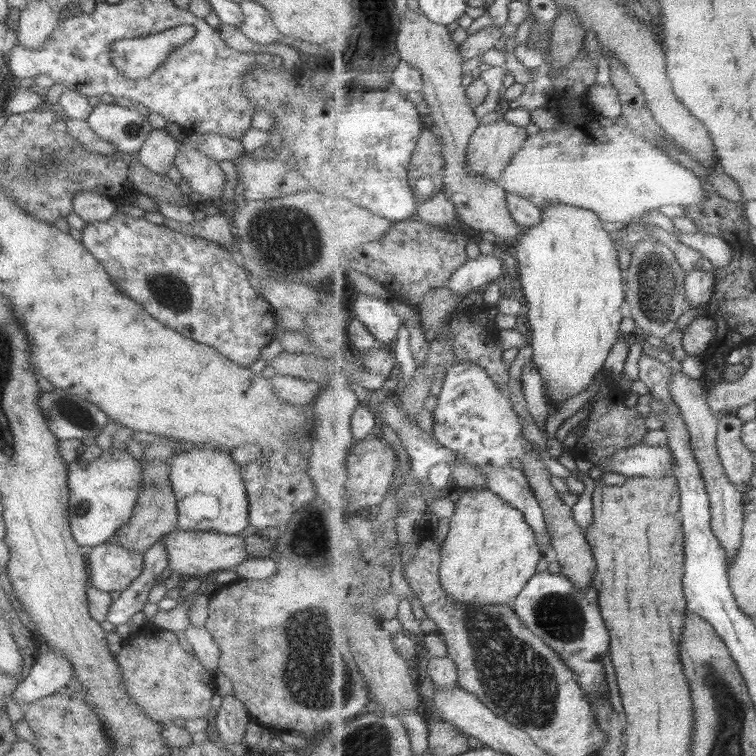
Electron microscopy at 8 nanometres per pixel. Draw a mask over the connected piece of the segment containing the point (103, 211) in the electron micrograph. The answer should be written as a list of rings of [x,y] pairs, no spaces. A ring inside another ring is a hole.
[[[92,190],[78,192],[73,199],[73,212],[88,223],[105,222],[115,216],[117,207],[115,202],[102,194]]]

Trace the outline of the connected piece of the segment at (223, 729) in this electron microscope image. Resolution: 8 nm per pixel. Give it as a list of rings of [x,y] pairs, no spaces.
[[[224,696],[217,708],[216,730],[222,746],[236,750],[244,745],[244,735],[252,718],[236,696]]]

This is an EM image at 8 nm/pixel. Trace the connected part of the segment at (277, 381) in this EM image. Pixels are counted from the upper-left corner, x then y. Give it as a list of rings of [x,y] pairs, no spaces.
[[[270,373],[274,394],[290,404],[300,404],[310,408],[312,402],[322,391],[318,382],[300,380],[294,376],[282,376]]]

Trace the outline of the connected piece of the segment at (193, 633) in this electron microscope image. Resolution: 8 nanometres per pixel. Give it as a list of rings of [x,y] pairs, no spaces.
[[[191,625],[185,632],[188,643],[192,647],[195,657],[205,669],[216,671],[220,657],[219,645],[214,641],[212,634],[204,627]]]

